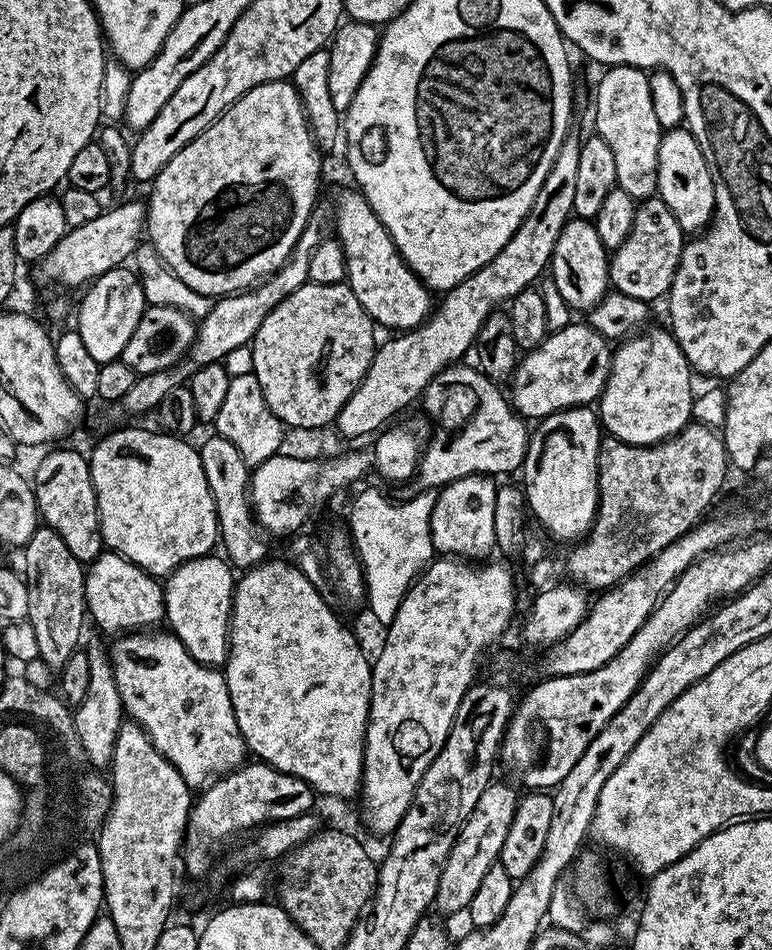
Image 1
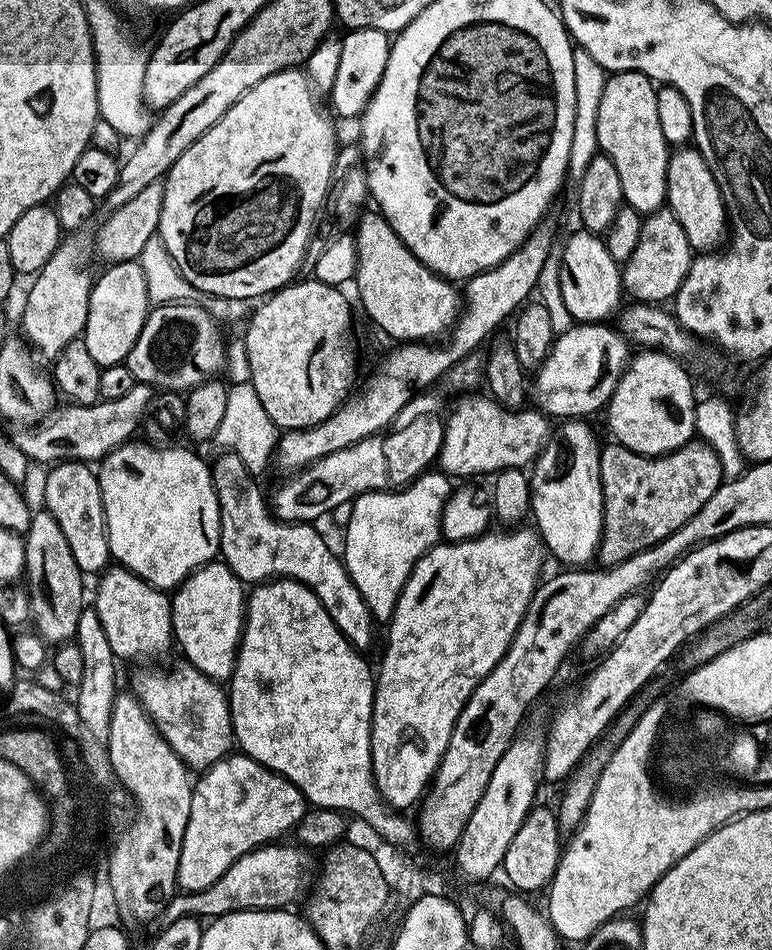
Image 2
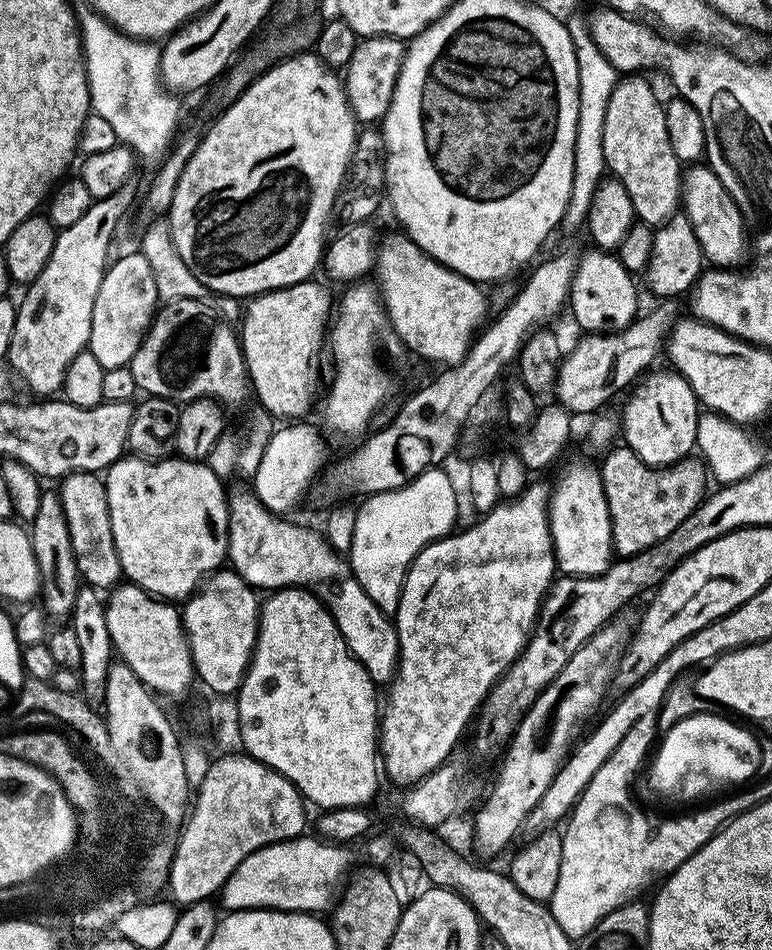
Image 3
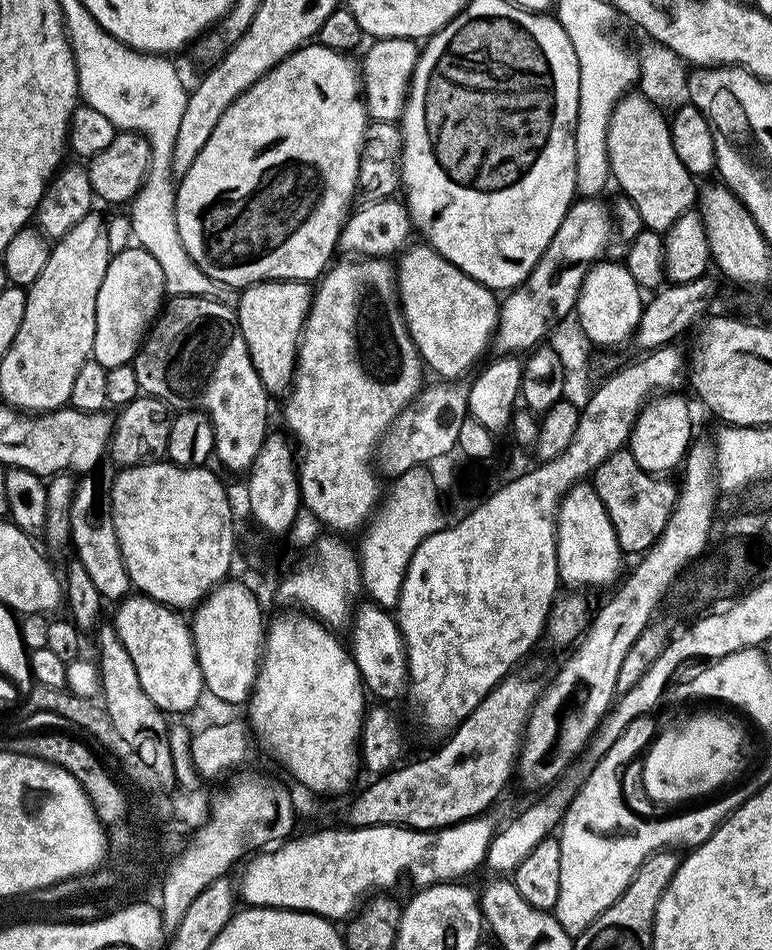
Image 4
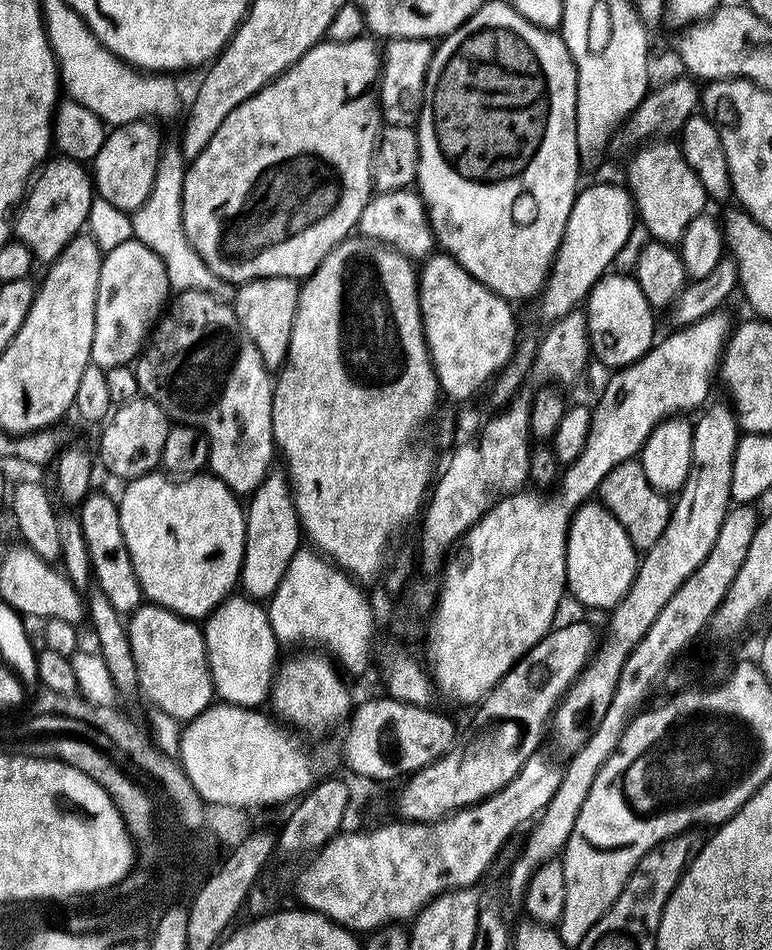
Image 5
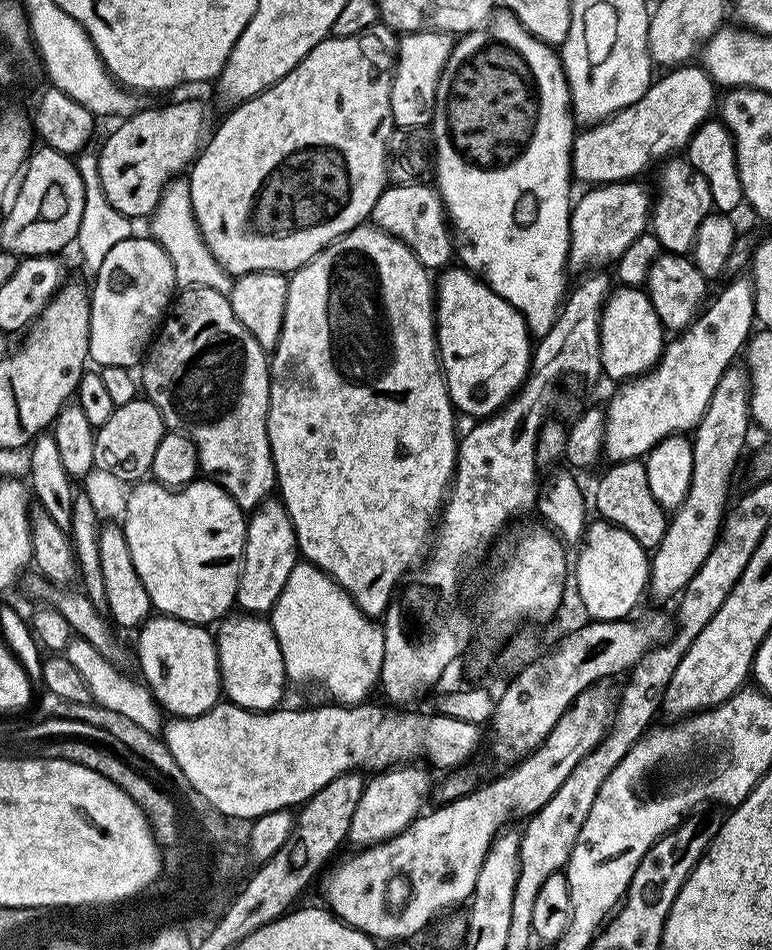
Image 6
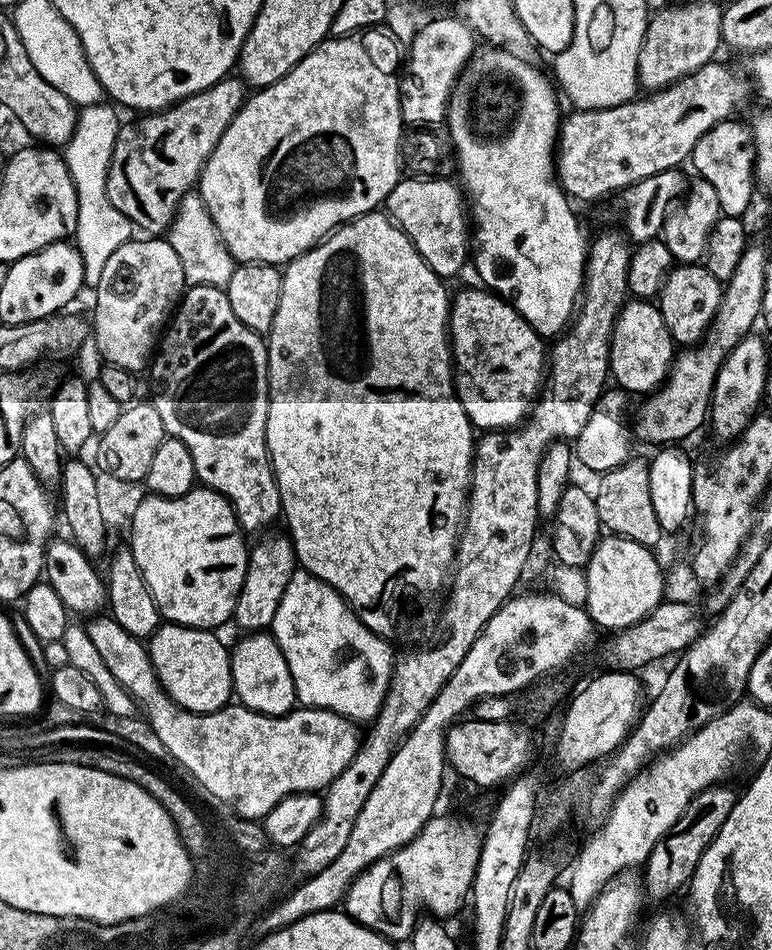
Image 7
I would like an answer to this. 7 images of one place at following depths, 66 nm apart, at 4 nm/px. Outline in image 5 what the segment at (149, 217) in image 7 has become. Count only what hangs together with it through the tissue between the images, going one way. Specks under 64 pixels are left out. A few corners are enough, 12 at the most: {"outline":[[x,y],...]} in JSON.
{"outline":[[146,120],[115,125],[90,175],[122,212],[154,186],[162,139]]}

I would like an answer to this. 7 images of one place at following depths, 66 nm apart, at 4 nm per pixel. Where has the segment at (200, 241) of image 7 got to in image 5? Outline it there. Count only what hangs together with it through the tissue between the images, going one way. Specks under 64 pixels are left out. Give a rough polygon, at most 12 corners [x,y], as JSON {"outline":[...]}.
{"outline":[[165,143],[132,235],[166,266],[173,293],[235,301],[190,246],[182,222],[186,161]]}

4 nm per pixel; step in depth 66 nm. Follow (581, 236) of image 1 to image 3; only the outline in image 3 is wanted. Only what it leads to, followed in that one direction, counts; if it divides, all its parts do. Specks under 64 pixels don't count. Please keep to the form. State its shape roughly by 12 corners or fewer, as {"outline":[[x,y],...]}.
{"outline":[[611,251],[576,261],[570,312],[585,333],[638,316],[633,273]]}

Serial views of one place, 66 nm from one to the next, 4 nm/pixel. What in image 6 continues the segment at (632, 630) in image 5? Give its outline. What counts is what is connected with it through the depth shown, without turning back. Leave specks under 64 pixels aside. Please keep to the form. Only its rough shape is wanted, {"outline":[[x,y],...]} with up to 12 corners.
{"outline":[[730,367],[691,437],[690,490],[650,556],[660,600],[716,545],[754,424],[750,376]]}

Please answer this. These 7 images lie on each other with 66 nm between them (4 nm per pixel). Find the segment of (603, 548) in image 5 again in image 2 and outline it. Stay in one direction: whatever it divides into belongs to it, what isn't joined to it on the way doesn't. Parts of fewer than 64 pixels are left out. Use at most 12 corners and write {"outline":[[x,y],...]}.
{"outline":[[565,419],[530,468],[531,515],[564,566],[597,555],[601,441]]}

